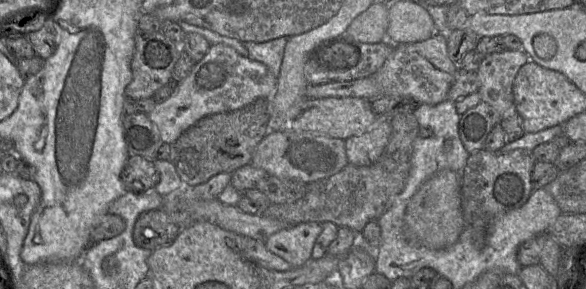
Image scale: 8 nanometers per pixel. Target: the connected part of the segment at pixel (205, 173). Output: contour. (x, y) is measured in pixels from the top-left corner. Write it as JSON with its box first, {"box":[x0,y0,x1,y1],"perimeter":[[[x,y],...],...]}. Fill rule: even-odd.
{"box":[170,97,271,187],"perimeter":[[[271,97],[259,98],[241,109],[205,116],[183,132],[171,147],[170,161],[183,185],[193,187],[205,183],[214,175],[232,173],[236,169],[250,164],[257,145],[269,132],[270,114]]]}

